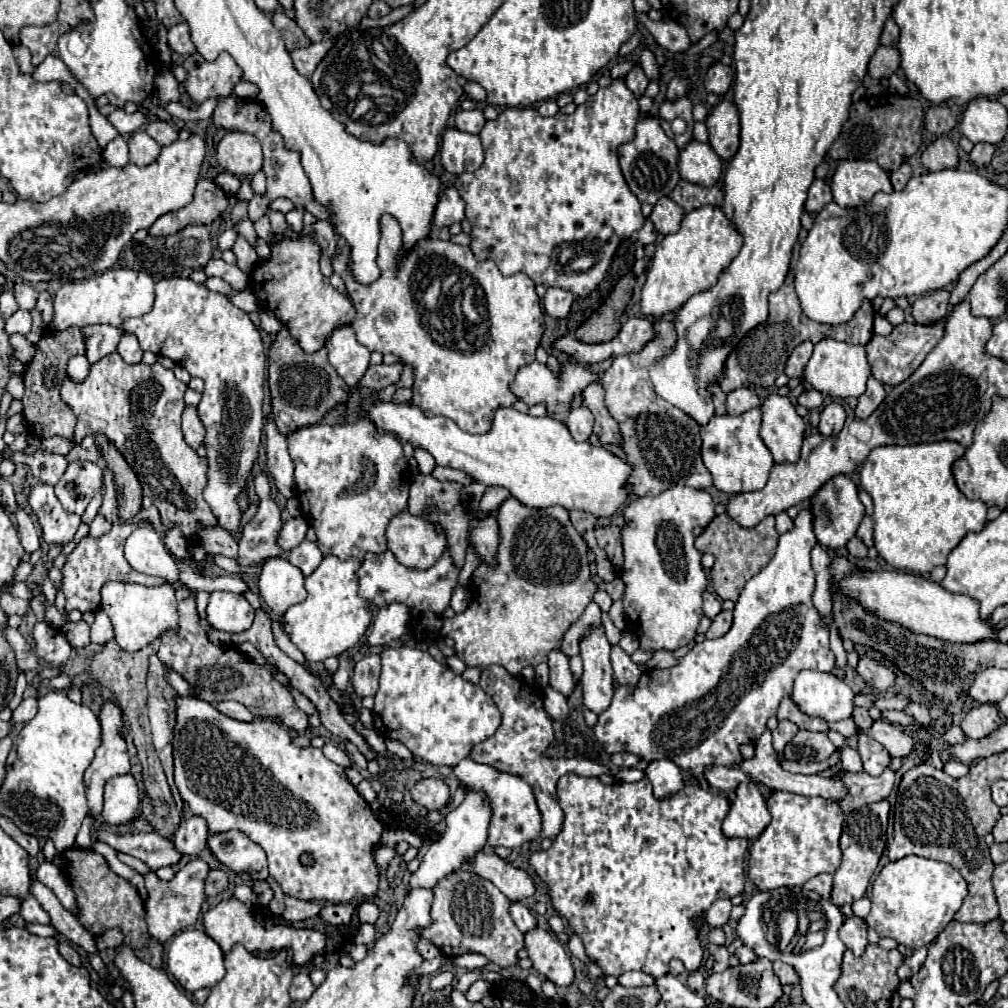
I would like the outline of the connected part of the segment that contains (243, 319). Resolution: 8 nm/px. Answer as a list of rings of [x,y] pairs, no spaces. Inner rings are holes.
[[[170,277],[156,283],[154,309],[142,317],[126,319],[122,329],[140,339],[142,351],[170,357],[192,377],[206,381],[198,403],[198,417],[206,427],[204,447],[208,461],[208,481],[202,493],[218,527],[240,541],[240,519],[244,511],[238,507],[238,497],[254,475],[264,427],[266,355],[258,327],[226,295],[214,293],[204,283],[194,283],[188,277]]]

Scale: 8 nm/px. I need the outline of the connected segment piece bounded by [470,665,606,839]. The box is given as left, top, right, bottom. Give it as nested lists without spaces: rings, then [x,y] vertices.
[[[502,665],[486,667],[486,679],[480,679],[478,685],[494,699],[494,703],[502,715],[502,723],[494,735],[490,735],[488,739],[484,739],[482,743],[472,747],[470,757],[476,763],[486,763],[500,771],[520,775],[532,787],[538,809],[542,813],[542,837],[554,839],[562,831],[562,823],[564,823],[564,811],[562,811],[562,807],[558,803],[558,795],[556,795],[558,779],[570,771],[574,771],[582,777],[598,777],[598,775],[606,773],[606,767],[602,767],[600,763],[594,763],[594,761],[586,761],[586,759],[554,761],[554,759],[544,757],[546,747],[554,739],[554,727],[552,727],[550,715],[544,709],[540,685],[530,685],[530,683],[510,675]]]

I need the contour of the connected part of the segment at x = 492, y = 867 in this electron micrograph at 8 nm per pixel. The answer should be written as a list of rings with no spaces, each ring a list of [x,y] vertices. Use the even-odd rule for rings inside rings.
[[[478,853],[470,863],[474,865],[472,867],[474,873],[492,881],[510,901],[522,901],[536,893],[532,877],[524,869],[512,867],[508,861],[500,859],[498,855]]]

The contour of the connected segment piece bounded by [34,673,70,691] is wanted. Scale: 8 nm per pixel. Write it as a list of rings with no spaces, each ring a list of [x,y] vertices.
[[[60,673],[60,675],[58,675],[58,677],[54,677],[54,679],[40,679],[40,677],[36,677],[34,681],[36,681],[36,683],[46,685],[46,687],[52,687],[52,689],[62,689],[62,691],[66,691],[66,689],[68,689],[68,685],[70,685],[68,675],[64,675],[64,673]]]

